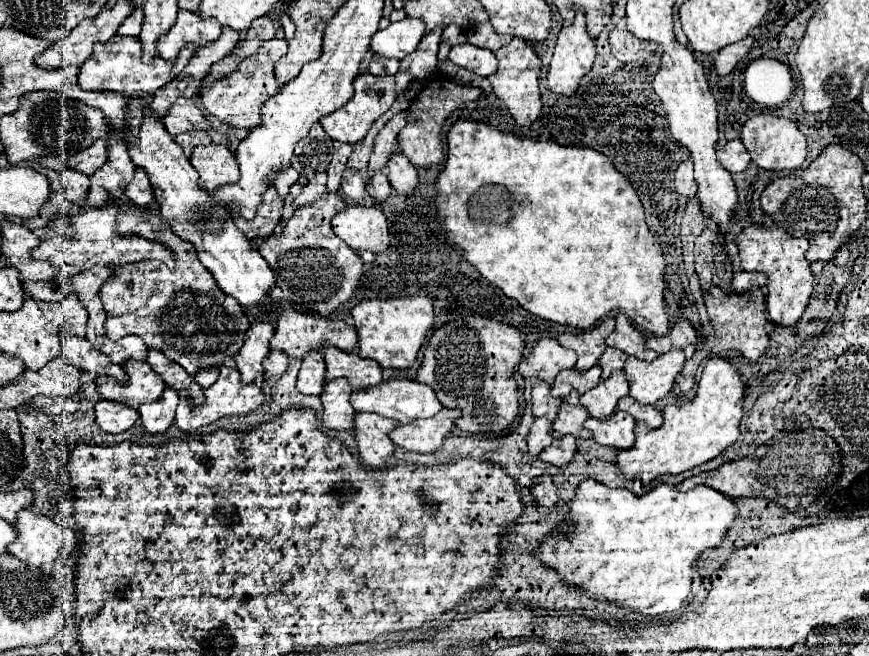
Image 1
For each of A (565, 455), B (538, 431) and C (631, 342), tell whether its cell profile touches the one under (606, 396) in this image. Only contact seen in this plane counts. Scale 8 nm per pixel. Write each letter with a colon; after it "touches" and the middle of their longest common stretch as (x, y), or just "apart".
A: apart
B: apart
C: apart

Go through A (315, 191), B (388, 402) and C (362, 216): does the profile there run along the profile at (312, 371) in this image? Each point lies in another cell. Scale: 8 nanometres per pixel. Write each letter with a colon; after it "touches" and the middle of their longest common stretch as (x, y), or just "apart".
A: apart
B: apart
C: apart

